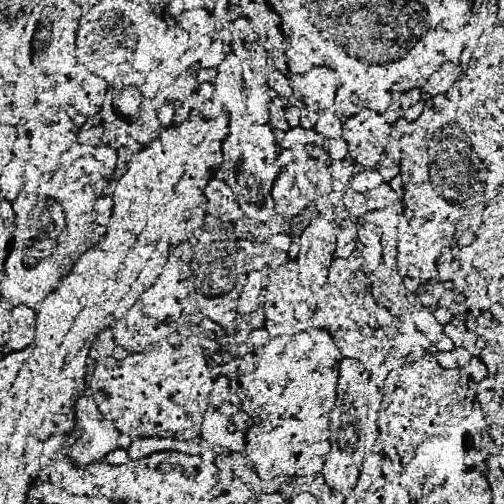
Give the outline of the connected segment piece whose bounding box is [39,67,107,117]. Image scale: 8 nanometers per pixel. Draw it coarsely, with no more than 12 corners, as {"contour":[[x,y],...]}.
{"contour":[[79,67],[77,77],[49,87],[39,101],[69,103],[79,115],[99,111],[101,77]]}

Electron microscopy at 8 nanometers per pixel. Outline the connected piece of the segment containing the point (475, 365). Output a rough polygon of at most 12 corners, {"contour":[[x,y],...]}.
{"contour":[[479,359],[467,365],[467,373],[481,383],[489,373]]}

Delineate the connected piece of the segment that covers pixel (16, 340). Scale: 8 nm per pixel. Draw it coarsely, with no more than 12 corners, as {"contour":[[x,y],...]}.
{"contour":[[29,305],[11,309],[7,345],[15,351],[33,341],[37,319]]}

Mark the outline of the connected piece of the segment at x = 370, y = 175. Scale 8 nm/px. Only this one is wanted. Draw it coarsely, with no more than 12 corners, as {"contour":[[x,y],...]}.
{"contour":[[361,169],[349,177],[359,193],[383,183],[377,169]]}

